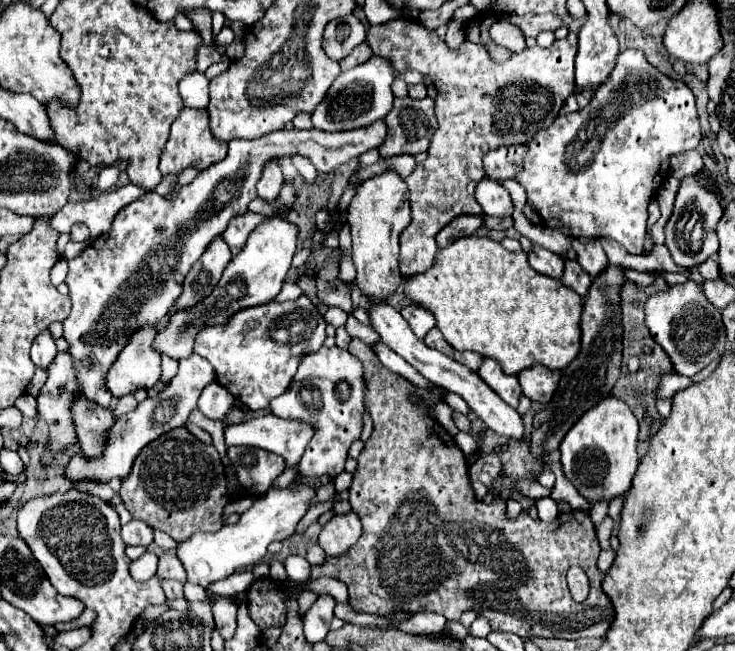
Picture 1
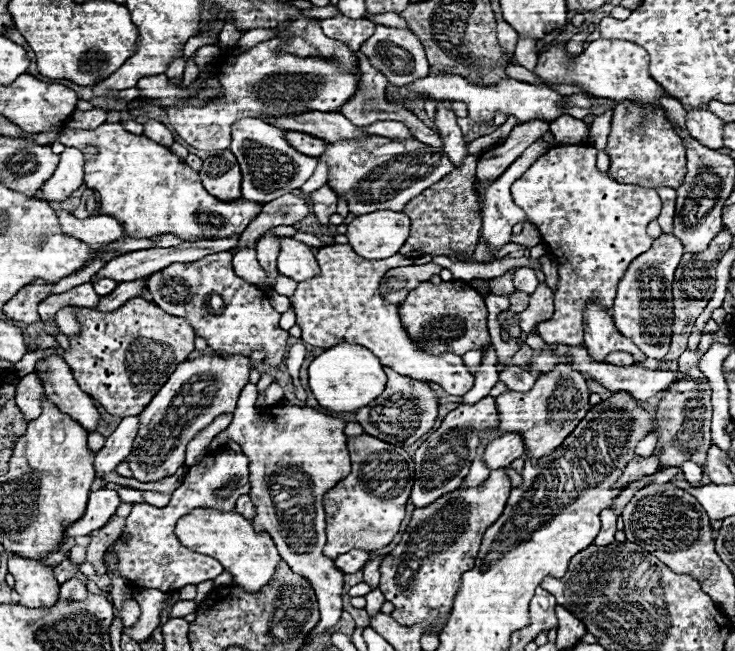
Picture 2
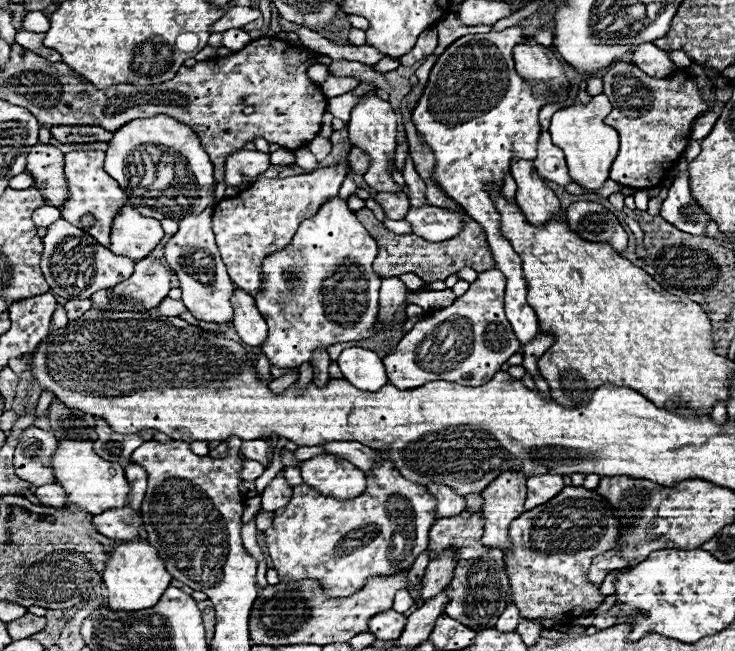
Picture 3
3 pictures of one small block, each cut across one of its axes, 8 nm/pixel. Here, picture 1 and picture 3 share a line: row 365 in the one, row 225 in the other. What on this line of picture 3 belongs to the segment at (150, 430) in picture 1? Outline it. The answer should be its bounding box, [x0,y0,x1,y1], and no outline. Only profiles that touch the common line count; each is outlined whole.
[164,206,234,324]

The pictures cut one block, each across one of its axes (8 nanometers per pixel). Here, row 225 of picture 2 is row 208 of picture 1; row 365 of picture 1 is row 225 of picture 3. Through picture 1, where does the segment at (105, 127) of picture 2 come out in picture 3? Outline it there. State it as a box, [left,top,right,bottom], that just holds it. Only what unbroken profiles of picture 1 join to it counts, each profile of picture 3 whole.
[62,150,128,248]

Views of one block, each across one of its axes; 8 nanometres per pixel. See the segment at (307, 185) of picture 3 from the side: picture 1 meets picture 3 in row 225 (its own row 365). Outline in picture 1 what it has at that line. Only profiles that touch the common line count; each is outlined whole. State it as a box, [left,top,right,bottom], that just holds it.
[194,296,326,410]

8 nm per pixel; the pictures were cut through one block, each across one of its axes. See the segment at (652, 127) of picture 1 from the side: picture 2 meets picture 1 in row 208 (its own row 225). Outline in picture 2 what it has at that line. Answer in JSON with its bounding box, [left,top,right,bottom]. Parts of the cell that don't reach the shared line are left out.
[512,144,662,346]

